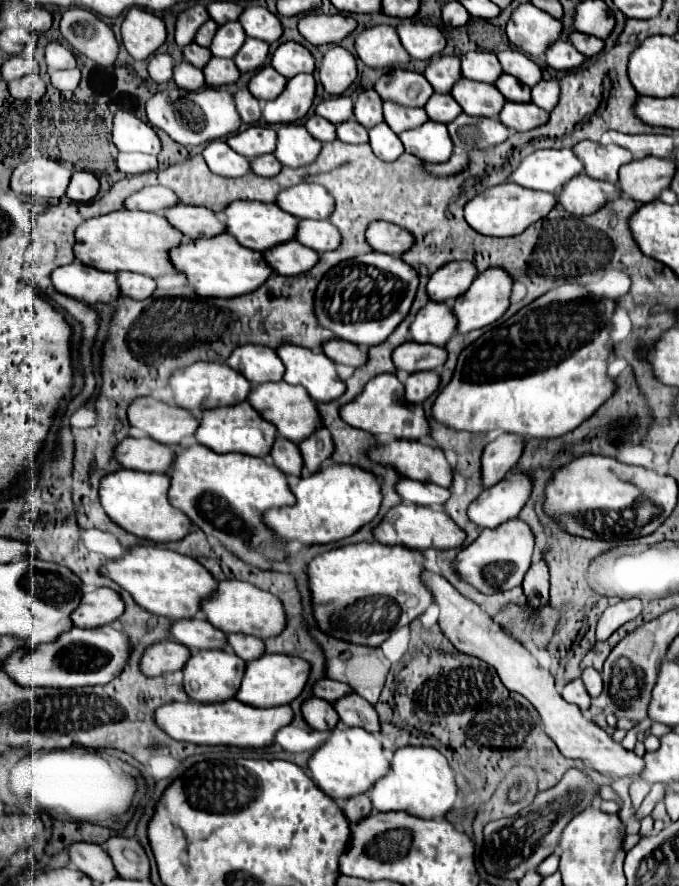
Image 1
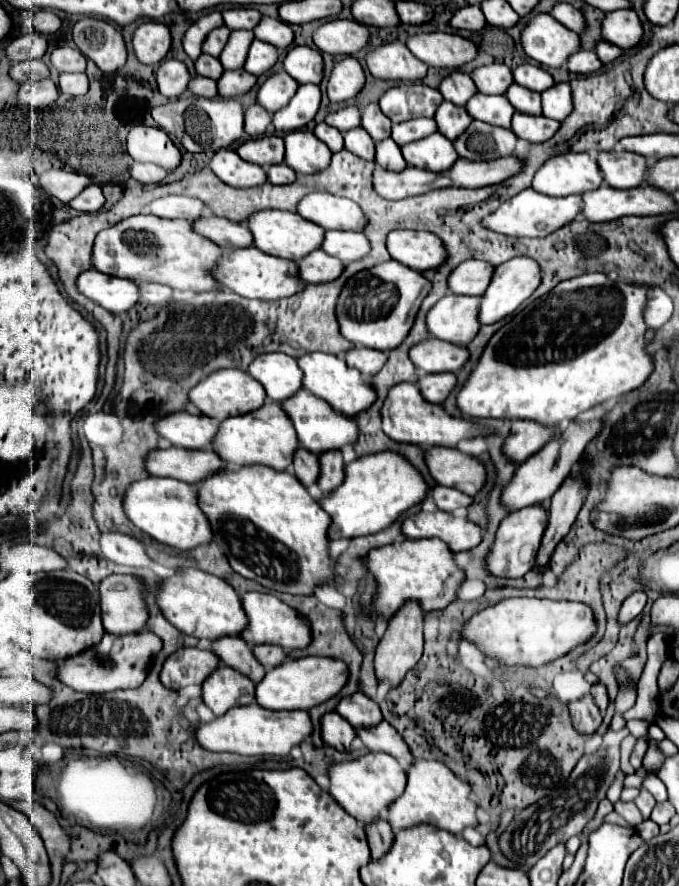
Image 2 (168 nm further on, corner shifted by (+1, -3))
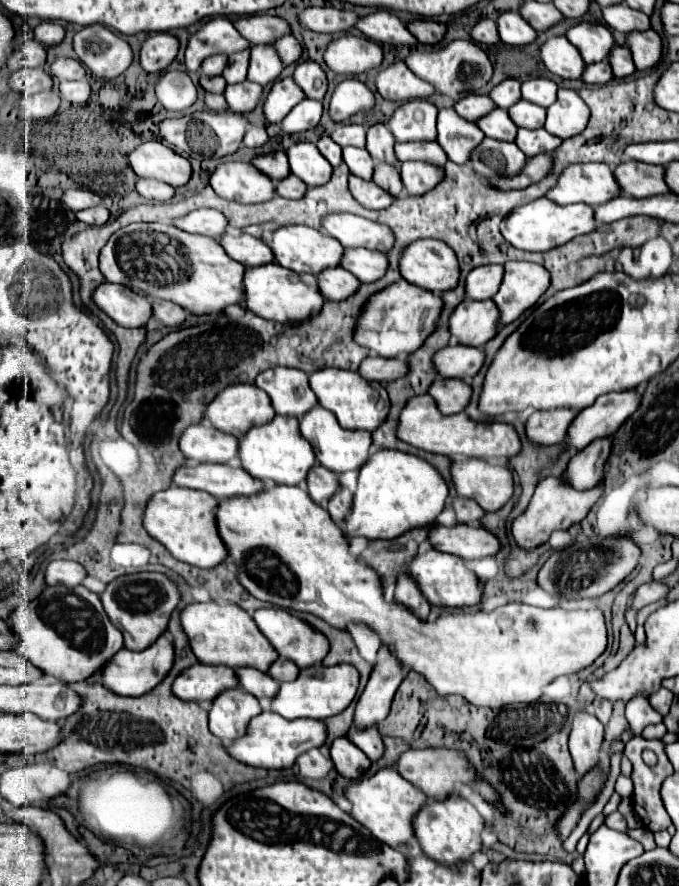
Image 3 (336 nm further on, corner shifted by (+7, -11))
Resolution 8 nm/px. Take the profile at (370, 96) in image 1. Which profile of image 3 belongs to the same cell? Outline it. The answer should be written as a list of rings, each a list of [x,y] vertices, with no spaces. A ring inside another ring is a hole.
[[[372,125],[368,127],[368,143],[366,149],[376,161],[384,161],[390,165],[398,165],[398,159],[394,155],[394,135],[388,131],[386,125]]]

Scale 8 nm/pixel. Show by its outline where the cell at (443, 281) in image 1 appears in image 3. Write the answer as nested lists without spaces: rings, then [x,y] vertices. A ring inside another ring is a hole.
[[[482,265],[470,271],[466,277],[466,295],[470,299],[490,299],[502,283],[502,265]]]

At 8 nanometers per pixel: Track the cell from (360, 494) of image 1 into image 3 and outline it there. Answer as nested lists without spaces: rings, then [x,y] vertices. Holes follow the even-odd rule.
[[[382,449],[370,455],[368,463],[360,469],[358,491],[354,493],[344,533],[346,537],[396,539],[404,531],[432,525],[444,509],[446,497],[448,483],[434,465],[402,451]]]

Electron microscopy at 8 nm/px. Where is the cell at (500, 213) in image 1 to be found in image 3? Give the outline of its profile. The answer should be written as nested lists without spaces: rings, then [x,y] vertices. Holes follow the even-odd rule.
[[[546,197],[514,209],[502,221],[502,227],[500,227],[504,239],[508,239],[508,243],[512,243],[516,249],[524,249],[524,251],[548,251],[568,243],[578,235],[592,233],[594,229],[596,229],[596,219],[594,219],[594,209],[590,205],[586,203],[558,205]]]

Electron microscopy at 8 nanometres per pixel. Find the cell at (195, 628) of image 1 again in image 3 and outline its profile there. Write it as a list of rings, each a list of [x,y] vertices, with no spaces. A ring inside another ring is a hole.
[[[242,667],[236,673],[238,673],[238,681],[240,681],[242,689],[252,693],[258,701],[264,701],[264,699],[270,701],[278,693],[280,683],[276,679],[272,679],[268,673],[262,673],[252,667]]]

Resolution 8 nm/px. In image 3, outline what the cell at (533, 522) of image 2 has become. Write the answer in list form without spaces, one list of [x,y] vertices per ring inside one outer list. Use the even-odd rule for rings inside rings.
[[[546,477],[538,483],[536,493],[526,509],[524,515],[520,515],[514,523],[512,523],[512,535],[518,541],[520,547],[530,549],[530,547],[538,547],[544,541],[548,541],[550,533],[556,529],[570,529],[572,525],[580,523],[588,511],[592,509],[592,505],[600,499],[602,495],[602,483],[588,489],[588,491],[578,491],[572,485],[568,485],[566,479],[562,477]]]

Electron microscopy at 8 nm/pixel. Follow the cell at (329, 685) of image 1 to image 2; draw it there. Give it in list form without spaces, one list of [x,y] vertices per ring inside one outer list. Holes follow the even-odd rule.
[[[356,691],[352,695],[346,695],[338,701],[336,713],[342,715],[352,727],[366,727],[366,725],[376,725],[382,721],[380,707],[376,701],[368,699],[362,691]]]

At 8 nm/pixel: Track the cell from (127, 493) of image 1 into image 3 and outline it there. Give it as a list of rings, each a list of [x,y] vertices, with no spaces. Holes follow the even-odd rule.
[[[170,487],[166,491],[156,493],[154,499],[150,499],[142,523],[146,531],[154,539],[162,541],[162,545],[178,561],[186,561],[188,565],[194,565],[200,569],[212,569],[212,567],[218,567],[228,557],[228,549],[222,537],[218,535],[216,509],[218,509],[218,499],[206,491]]]

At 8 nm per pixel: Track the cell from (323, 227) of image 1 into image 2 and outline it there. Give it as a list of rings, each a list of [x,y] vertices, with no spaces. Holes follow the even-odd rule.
[[[326,231],[320,249],[338,257],[342,263],[350,263],[368,253],[368,239],[354,231]]]

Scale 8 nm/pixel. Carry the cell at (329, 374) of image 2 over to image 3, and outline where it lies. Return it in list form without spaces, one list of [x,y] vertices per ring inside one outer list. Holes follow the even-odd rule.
[[[322,369],[310,375],[310,387],[314,389],[318,403],[332,411],[338,417],[338,423],[344,429],[356,431],[356,429],[364,429],[364,431],[374,431],[376,427],[380,427],[382,421],[386,421],[388,413],[390,413],[390,399],[386,395],[384,389],[378,389],[378,385],[362,379],[358,373],[354,371],[344,371],[344,369]]]

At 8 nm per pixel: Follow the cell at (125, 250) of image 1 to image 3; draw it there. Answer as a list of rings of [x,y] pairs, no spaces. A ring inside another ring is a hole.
[[[132,223],[128,227],[118,229],[100,253],[100,271],[108,283],[120,283],[130,287],[134,293],[152,297],[152,299],[166,299],[174,301],[186,311],[194,315],[212,315],[224,311],[228,305],[244,303],[244,271],[246,267],[222,249],[222,245],[204,235],[186,233],[174,225],[164,223]]]

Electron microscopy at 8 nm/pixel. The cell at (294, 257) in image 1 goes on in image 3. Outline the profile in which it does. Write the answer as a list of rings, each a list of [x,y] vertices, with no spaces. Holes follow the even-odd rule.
[[[332,267],[318,275],[318,287],[326,299],[344,301],[358,291],[360,281],[350,271],[342,267]]]

